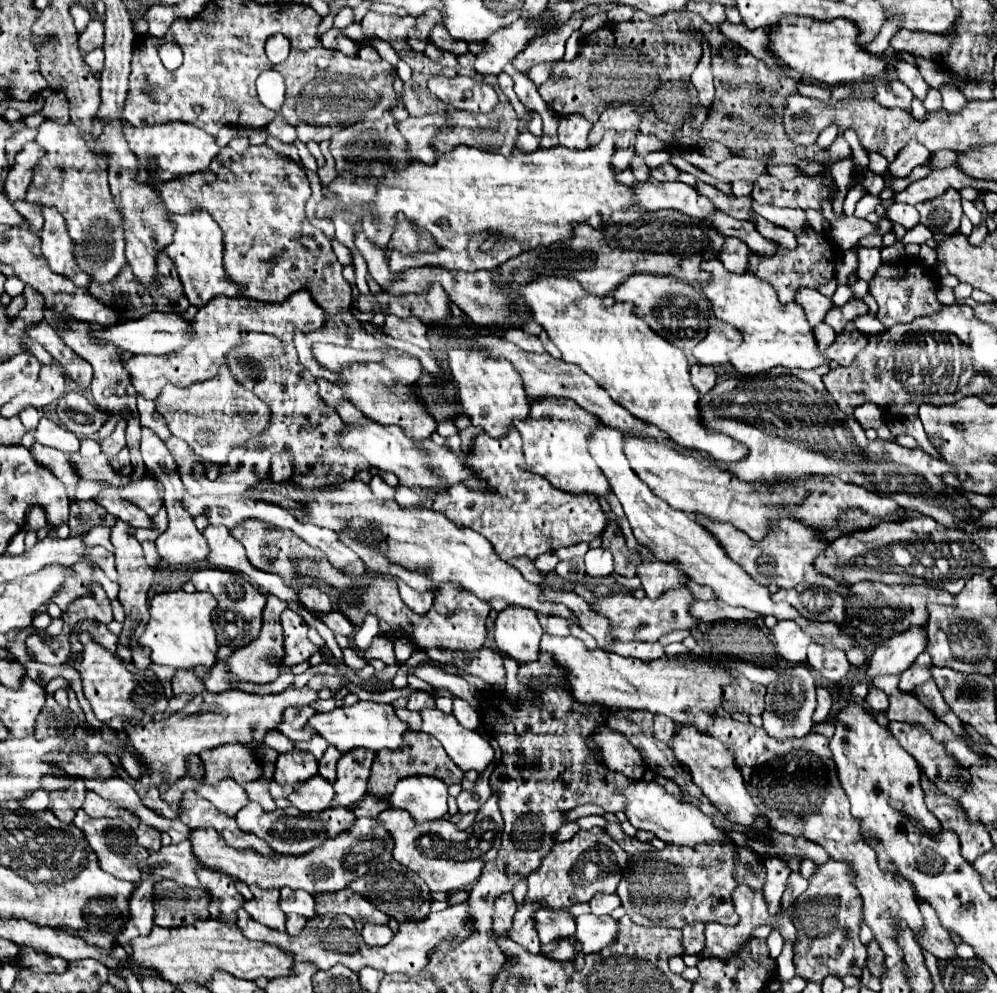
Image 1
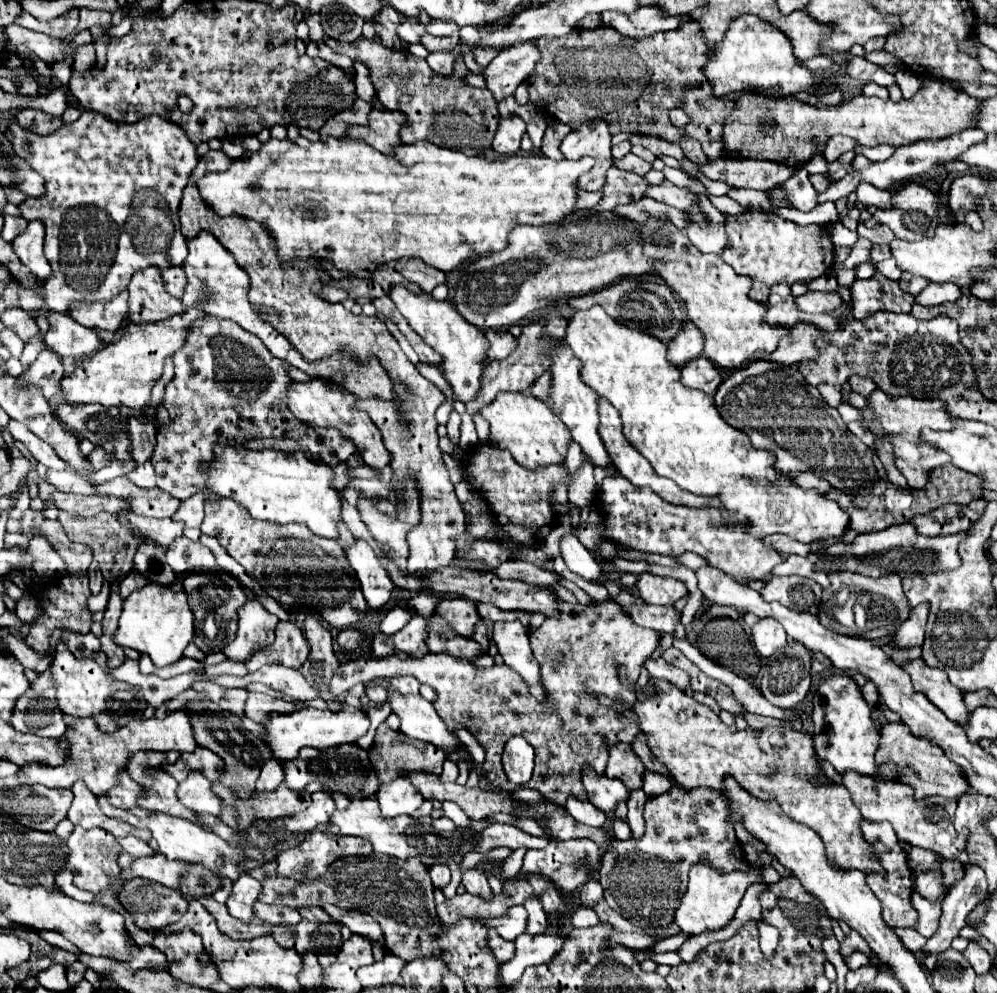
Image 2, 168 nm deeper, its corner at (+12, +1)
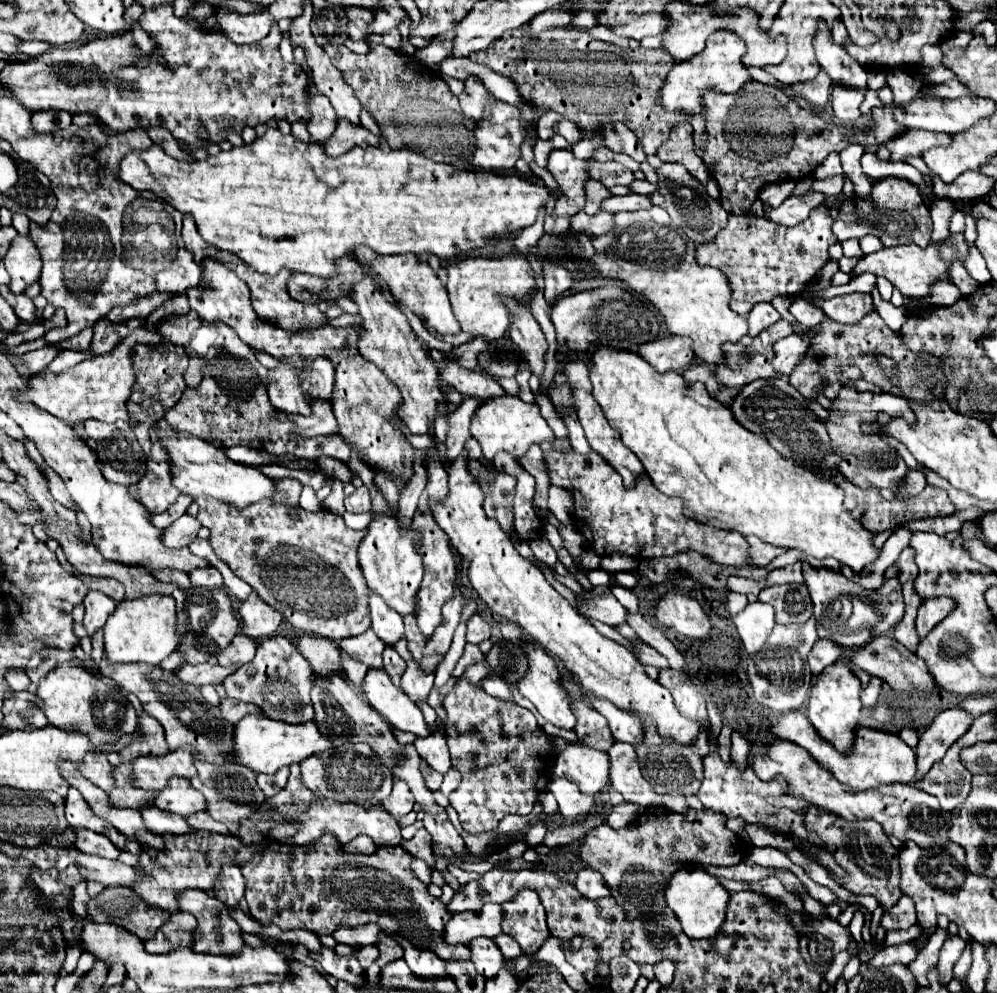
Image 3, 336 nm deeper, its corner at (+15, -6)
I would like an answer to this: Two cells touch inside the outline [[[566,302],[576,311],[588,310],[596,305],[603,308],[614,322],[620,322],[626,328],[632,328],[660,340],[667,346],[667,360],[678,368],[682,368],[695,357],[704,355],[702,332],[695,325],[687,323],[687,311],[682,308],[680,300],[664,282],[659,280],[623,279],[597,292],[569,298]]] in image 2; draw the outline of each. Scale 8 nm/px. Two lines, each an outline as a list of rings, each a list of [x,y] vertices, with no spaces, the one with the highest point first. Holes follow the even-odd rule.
[[[623,279],[597,292],[569,298],[566,302],[576,311],[588,310],[595,305],[603,308],[614,322],[620,322],[626,328],[653,336],[653,339],[660,340],[666,345],[671,341],[672,336],[687,324],[687,311],[682,308],[676,294],[659,280]]]
[[[687,323],[672,336],[666,346],[667,360],[674,366],[682,368],[695,357],[704,355],[704,336],[695,325]]]

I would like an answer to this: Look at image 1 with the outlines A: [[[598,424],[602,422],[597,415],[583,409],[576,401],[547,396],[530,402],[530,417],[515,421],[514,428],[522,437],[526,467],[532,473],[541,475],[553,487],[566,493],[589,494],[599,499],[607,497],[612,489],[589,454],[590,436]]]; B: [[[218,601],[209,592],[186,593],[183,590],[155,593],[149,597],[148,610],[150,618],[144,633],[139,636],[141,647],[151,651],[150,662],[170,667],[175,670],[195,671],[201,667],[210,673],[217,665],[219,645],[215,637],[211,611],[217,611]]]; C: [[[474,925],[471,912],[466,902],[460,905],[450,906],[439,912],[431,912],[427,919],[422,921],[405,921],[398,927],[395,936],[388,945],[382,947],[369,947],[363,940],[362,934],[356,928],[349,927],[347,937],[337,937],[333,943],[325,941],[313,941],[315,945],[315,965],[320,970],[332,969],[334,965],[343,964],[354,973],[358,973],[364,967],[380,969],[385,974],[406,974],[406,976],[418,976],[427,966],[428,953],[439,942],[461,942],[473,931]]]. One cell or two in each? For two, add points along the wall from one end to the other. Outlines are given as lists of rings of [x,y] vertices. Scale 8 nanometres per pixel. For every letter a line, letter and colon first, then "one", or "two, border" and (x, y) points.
A: one
B: one
C: one

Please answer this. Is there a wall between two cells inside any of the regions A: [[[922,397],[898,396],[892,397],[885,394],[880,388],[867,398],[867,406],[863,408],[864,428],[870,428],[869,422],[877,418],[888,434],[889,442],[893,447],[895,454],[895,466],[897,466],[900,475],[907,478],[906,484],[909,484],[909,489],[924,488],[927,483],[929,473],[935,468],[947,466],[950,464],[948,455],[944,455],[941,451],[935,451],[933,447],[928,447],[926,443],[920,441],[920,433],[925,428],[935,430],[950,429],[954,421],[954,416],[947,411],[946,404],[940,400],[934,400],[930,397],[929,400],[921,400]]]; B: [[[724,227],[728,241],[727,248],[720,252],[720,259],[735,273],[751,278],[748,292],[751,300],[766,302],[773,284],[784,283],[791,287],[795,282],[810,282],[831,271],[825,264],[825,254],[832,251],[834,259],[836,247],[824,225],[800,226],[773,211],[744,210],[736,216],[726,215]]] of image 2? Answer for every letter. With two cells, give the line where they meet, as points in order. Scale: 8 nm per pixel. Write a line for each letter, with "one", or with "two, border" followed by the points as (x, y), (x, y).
A: one
B: one

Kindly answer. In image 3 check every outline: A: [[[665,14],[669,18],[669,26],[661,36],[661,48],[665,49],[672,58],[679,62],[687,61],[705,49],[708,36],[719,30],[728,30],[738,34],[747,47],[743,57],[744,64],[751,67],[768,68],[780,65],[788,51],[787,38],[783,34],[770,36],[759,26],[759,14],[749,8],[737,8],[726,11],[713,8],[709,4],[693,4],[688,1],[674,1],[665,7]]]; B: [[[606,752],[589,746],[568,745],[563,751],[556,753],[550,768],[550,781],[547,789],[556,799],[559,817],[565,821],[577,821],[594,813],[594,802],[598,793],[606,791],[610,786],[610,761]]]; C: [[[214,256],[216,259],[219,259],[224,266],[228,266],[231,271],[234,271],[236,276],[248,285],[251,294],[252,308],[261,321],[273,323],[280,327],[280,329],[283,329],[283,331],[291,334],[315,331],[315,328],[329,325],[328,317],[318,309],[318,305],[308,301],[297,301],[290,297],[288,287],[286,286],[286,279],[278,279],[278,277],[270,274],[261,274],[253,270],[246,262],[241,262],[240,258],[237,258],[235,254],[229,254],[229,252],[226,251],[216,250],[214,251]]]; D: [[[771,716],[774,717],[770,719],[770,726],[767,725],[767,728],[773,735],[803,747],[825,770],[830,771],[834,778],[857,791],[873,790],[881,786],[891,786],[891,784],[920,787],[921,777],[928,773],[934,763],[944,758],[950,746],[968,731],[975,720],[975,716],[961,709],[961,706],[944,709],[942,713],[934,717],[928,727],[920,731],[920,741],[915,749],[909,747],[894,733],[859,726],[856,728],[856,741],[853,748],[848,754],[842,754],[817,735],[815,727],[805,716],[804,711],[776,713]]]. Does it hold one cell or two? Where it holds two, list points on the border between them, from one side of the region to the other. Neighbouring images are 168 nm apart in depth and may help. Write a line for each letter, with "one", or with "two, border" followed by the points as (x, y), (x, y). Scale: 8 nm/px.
A: one
B: two, border (551, 775), (555, 774), (571, 780), (584, 794), (595, 798)
C: one
D: two, border (915, 749), (917, 774), (920, 777)

